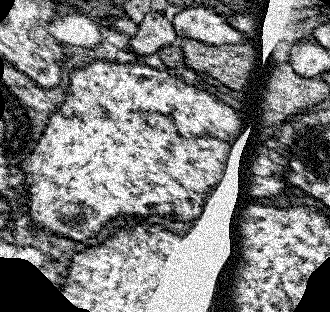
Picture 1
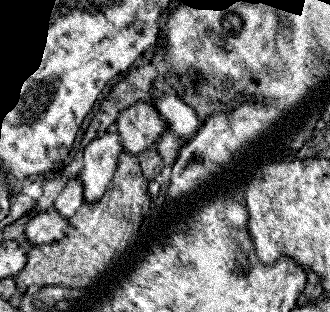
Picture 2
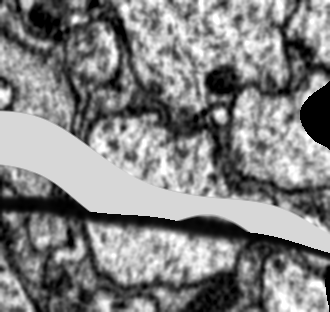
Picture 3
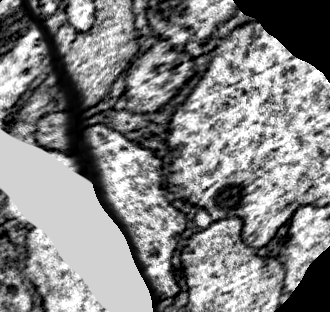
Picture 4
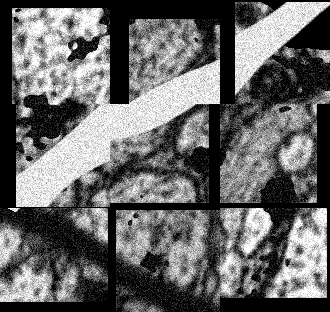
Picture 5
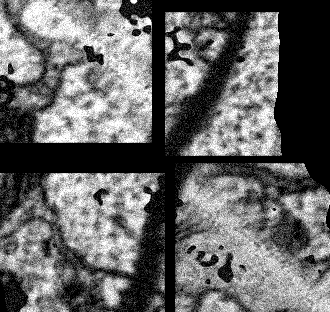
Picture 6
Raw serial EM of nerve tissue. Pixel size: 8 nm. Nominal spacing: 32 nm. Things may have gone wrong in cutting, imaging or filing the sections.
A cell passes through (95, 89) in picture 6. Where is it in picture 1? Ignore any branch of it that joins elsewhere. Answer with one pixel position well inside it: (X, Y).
(121, 138)

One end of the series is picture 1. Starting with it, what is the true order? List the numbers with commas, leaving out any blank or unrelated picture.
1, 5, 3, 6, 4, 2

